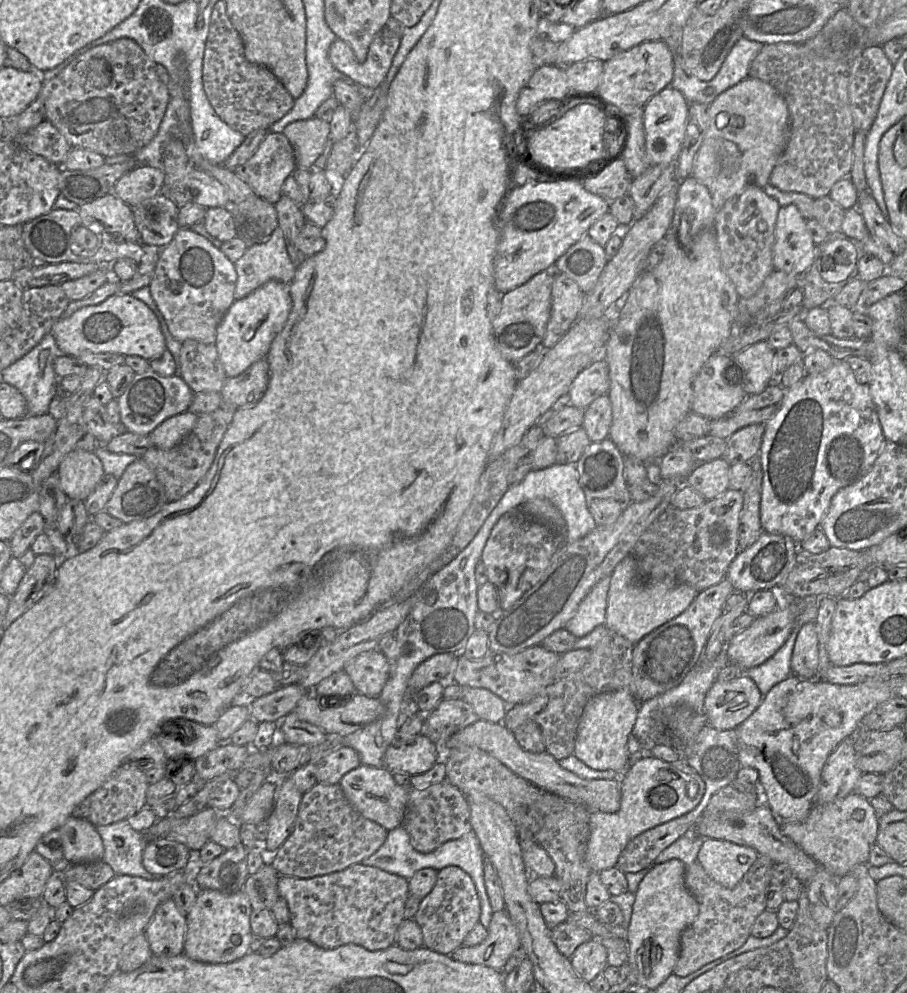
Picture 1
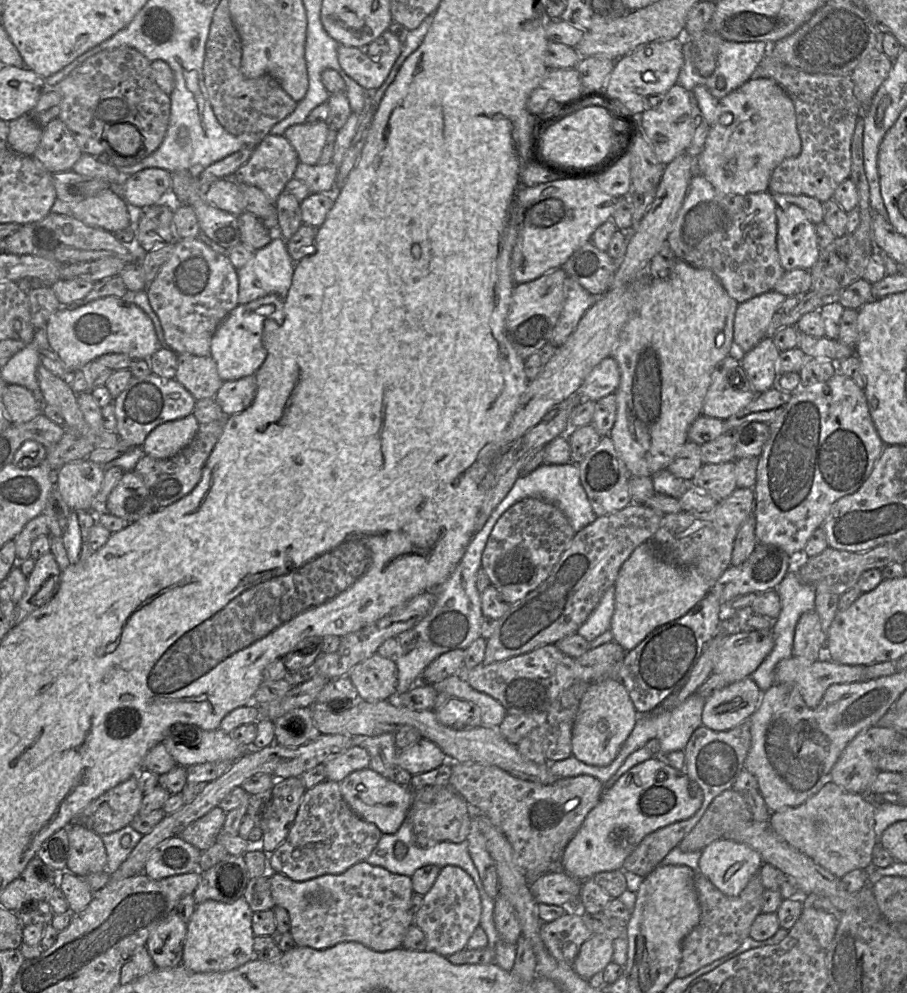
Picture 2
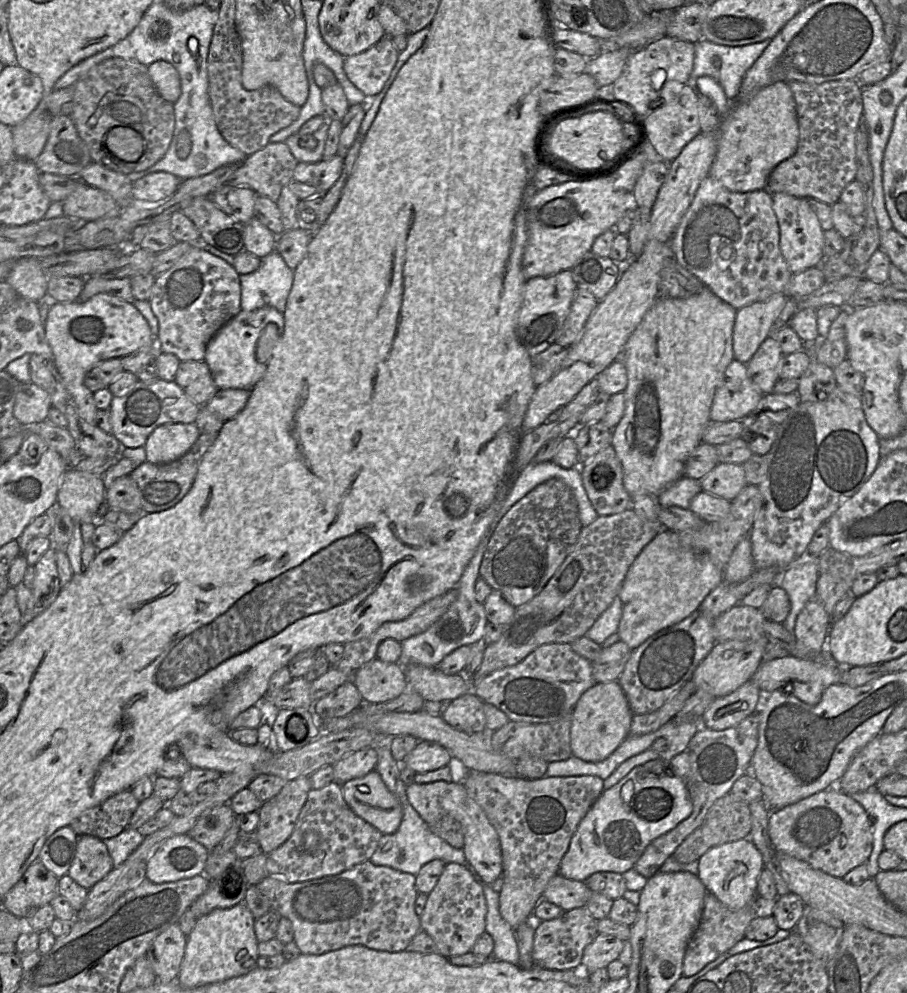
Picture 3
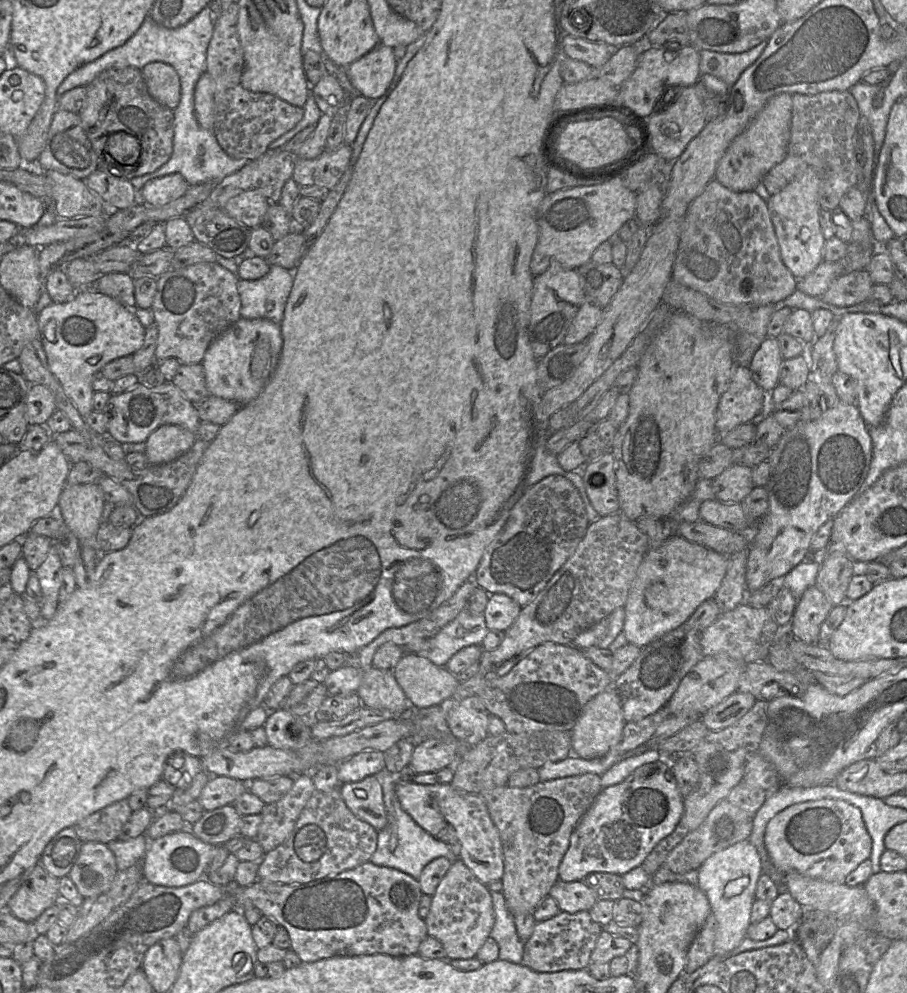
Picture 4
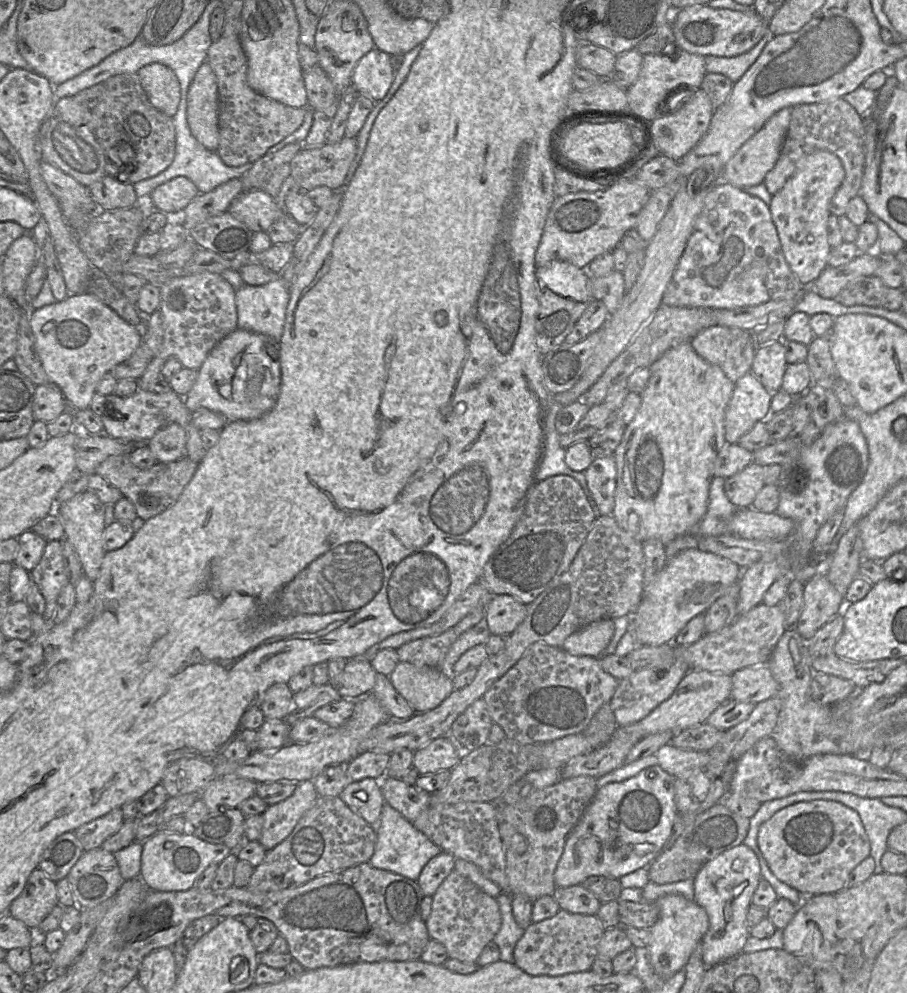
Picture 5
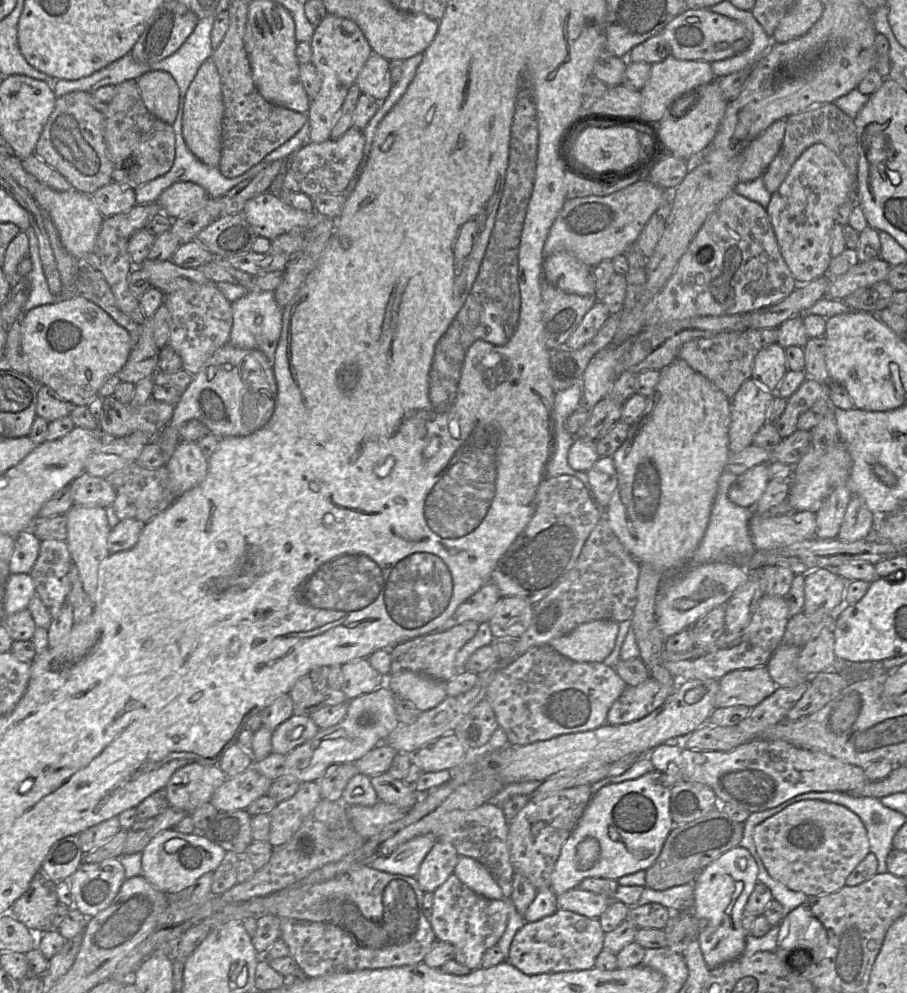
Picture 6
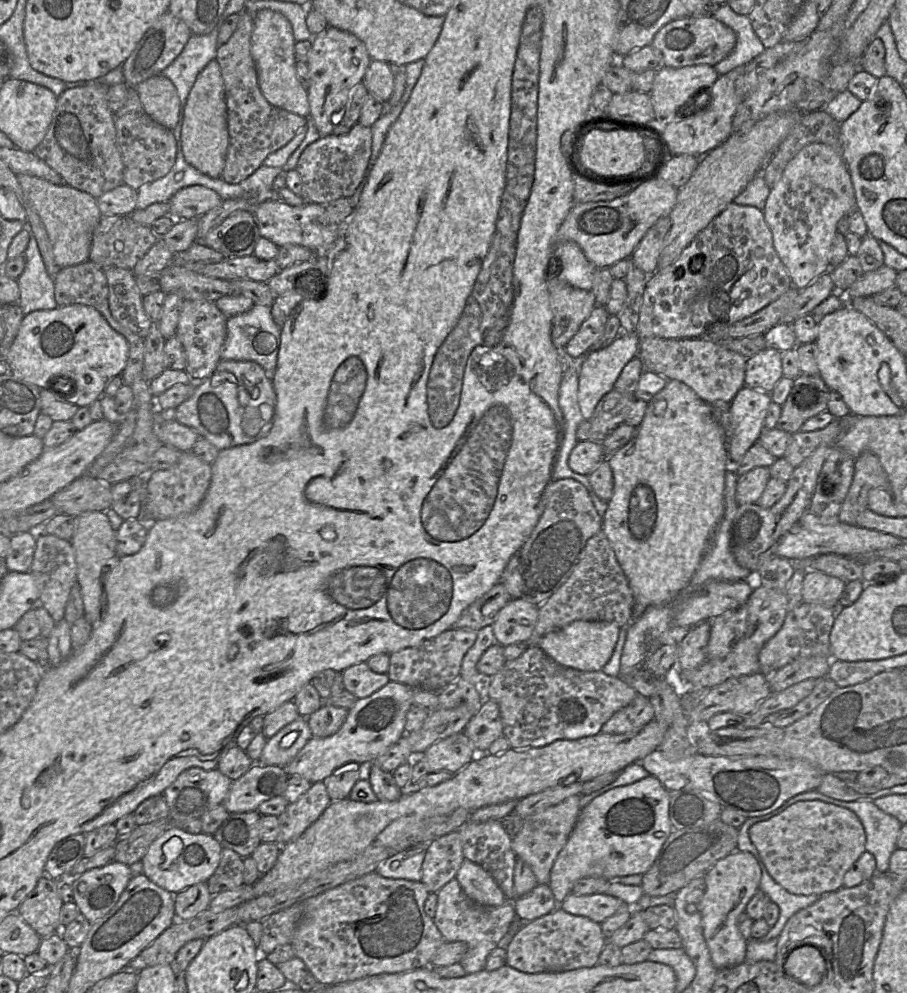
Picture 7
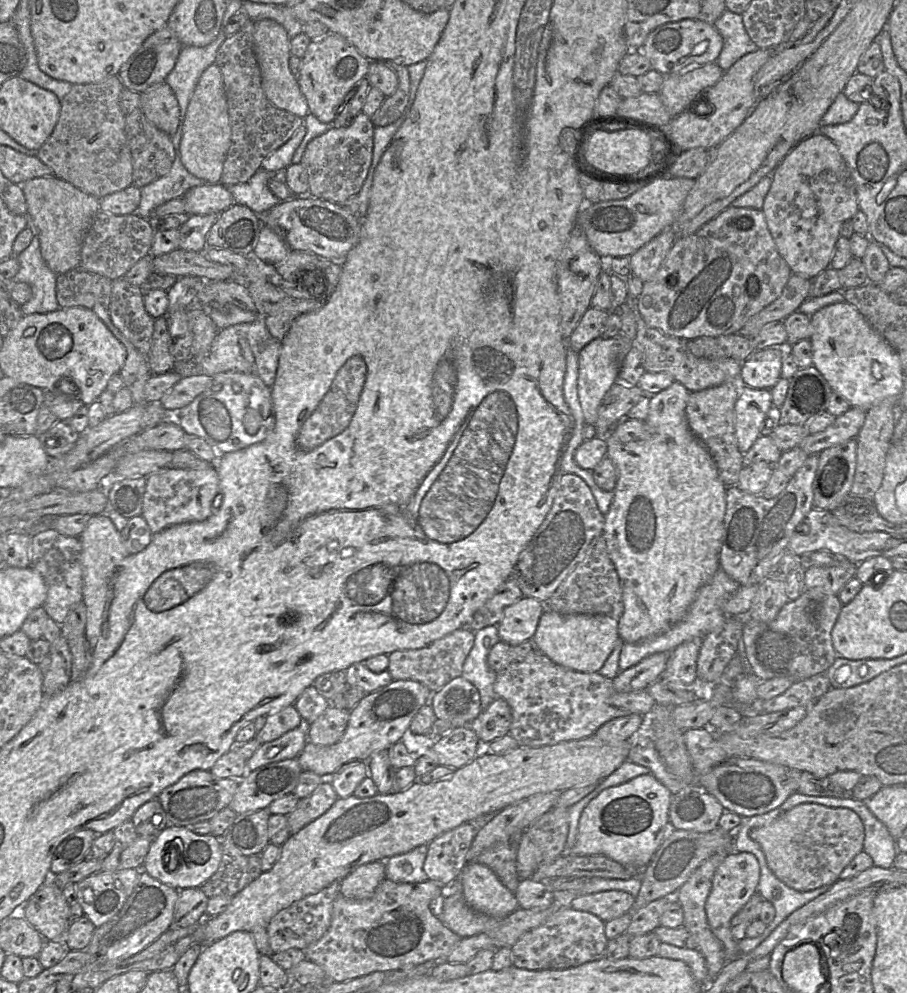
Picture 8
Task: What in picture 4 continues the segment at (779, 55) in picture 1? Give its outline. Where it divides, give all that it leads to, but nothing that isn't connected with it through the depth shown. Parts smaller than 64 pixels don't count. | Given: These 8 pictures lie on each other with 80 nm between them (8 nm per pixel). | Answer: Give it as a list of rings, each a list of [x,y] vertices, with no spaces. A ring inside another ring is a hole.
[[[827,91],[816,95],[792,94],[792,120],[788,152],[785,159],[774,166],[763,178],[762,182],[771,195],[783,190],[806,168],[813,167],[821,173],[823,180],[819,190],[819,204],[829,211],[840,207],[840,201],[846,192],[857,185],[859,163],[856,155],[856,131],[861,112],[850,91]]]

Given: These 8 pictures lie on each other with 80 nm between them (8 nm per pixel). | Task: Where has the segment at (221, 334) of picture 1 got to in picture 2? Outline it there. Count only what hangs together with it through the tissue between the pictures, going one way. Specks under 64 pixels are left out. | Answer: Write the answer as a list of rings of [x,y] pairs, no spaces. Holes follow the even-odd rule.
[[[268,294],[249,303],[239,304],[219,325],[212,337],[211,356],[224,382],[254,375],[263,365],[268,354],[263,343],[264,324],[272,318],[282,318],[282,324],[284,322],[284,299],[277,294]]]

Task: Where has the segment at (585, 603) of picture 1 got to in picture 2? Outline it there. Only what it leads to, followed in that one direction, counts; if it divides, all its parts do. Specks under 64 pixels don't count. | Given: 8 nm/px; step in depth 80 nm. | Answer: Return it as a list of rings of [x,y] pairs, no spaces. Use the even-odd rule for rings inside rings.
[[[610,587],[606,590],[587,620],[579,627],[576,634],[586,639],[590,644],[599,635],[610,630],[614,608],[614,588]]]

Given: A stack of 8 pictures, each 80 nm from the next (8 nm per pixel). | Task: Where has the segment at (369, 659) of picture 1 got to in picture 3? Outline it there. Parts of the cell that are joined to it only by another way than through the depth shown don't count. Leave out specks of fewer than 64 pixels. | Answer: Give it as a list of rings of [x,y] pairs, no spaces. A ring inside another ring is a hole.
[[[372,659],[352,676],[351,681],[360,693],[363,703],[384,703],[397,698],[407,690],[403,666]]]

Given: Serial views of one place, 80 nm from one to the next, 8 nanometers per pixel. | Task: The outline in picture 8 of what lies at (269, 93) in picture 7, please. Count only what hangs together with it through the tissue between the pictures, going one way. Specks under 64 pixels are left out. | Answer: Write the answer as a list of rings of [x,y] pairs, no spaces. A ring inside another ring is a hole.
[[[272,19],[255,22],[254,53],[261,72],[262,89],[267,99],[276,107],[304,118],[308,112],[308,104],[300,90],[297,76],[289,68],[290,37],[285,28]]]

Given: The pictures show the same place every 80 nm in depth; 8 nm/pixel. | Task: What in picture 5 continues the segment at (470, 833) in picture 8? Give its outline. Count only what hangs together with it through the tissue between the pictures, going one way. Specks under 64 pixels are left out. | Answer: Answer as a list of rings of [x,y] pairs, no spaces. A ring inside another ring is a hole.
[[[445,851],[433,857],[417,880],[424,896],[433,896],[445,878],[454,870],[456,858]]]

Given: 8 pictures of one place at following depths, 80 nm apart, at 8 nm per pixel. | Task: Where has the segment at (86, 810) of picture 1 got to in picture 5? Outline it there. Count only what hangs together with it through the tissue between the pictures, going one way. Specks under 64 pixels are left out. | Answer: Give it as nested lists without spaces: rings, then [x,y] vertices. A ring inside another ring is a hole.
[[[116,808],[82,825],[74,833],[81,842],[83,850],[89,851],[101,847],[106,839],[119,831],[123,823],[122,809]]]

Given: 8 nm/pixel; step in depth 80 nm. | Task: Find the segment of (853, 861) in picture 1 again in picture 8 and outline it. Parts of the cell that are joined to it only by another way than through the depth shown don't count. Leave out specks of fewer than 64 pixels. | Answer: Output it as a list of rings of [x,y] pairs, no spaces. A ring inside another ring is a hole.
[[[815,803],[799,804],[770,824],[753,828],[749,835],[760,845],[771,872],[800,892],[834,884],[843,869],[862,851],[865,836],[863,823],[854,811]]]

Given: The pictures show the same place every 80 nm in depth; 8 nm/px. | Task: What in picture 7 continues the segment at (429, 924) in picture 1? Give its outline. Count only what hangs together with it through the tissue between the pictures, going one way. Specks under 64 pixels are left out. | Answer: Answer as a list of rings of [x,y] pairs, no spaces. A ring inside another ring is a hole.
[[[456,878],[449,881],[436,894],[438,901],[433,921],[446,942],[462,941],[467,944],[468,950],[462,960],[459,961],[465,969],[466,974],[476,973],[485,969],[488,955],[497,946],[503,944],[503,938],[515,920],[516,912],[512,902],[508,901],[502,906],[485,906],[476,903],[465,894]]]

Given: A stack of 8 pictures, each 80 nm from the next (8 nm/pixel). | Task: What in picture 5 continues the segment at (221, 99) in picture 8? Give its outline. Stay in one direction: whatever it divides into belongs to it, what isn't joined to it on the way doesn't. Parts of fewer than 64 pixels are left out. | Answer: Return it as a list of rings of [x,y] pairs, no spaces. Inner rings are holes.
[[[208,61],[198,69],[187,94],[187,123],[191,134],[210,151],[217,151],[219,144],[219,96],[216,75]]]

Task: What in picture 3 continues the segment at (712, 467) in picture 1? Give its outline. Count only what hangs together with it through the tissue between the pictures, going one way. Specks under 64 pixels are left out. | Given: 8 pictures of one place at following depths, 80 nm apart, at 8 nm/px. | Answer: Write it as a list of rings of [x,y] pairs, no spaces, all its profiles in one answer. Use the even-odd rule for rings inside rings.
[[[736,463],[717,464],[699,482],[703,491],[729,501],[747,486],[744,468]]]

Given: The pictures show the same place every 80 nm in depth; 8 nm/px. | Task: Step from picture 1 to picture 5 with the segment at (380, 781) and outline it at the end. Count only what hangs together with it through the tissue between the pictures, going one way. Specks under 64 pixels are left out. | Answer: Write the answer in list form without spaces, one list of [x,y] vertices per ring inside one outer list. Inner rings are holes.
[[[365,778],[349,782],[339,796],[354,813],[361,816],[376,831],[384,805],[380,780]]]

